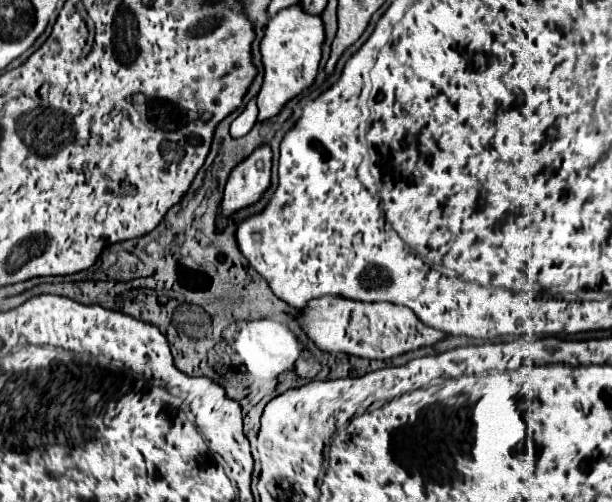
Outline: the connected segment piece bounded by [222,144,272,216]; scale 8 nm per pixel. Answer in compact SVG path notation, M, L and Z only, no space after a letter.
M268 144L258 146L248 158L236 164L226 182L222 214L230 216L240 208L258 202L258 198L270 184L270 168L272 152Z

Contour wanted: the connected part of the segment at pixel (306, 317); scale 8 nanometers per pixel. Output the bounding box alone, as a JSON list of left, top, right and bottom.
[296,296,446,360]

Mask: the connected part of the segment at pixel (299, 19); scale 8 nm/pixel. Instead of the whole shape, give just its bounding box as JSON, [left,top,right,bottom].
[258,4,324,120]

